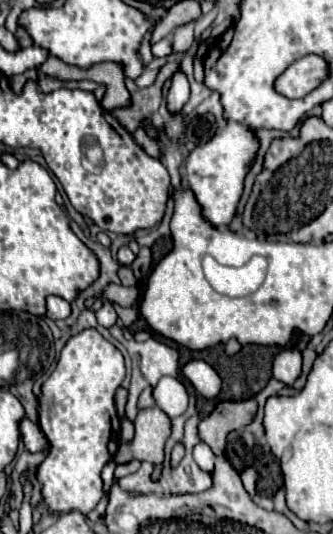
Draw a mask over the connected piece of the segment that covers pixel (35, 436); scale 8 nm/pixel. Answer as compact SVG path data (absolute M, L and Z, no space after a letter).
M23 417L19 421L19 433L21 433L21 439L23 439L23 445L29 453L37 453L37 451L45 451L45 445L47 445L47 439L43 435L43 431L39 429L37 423L33 423L31 419Z

